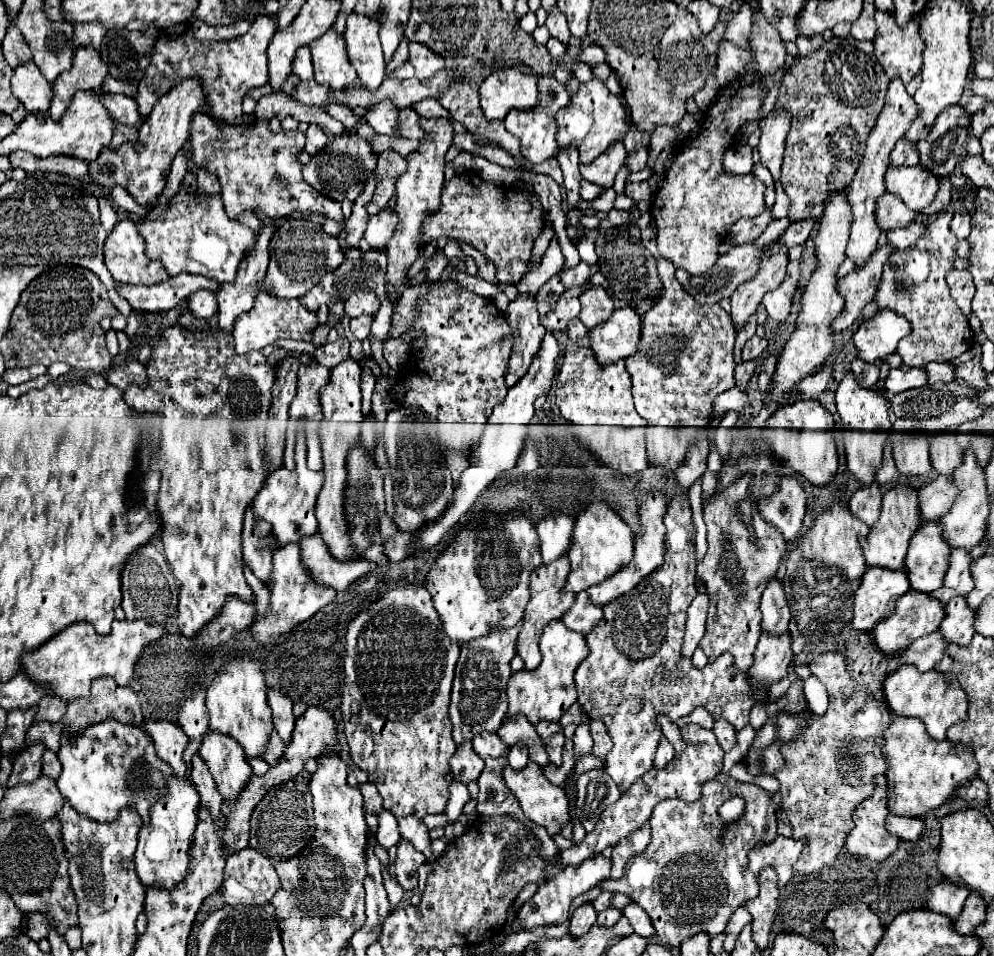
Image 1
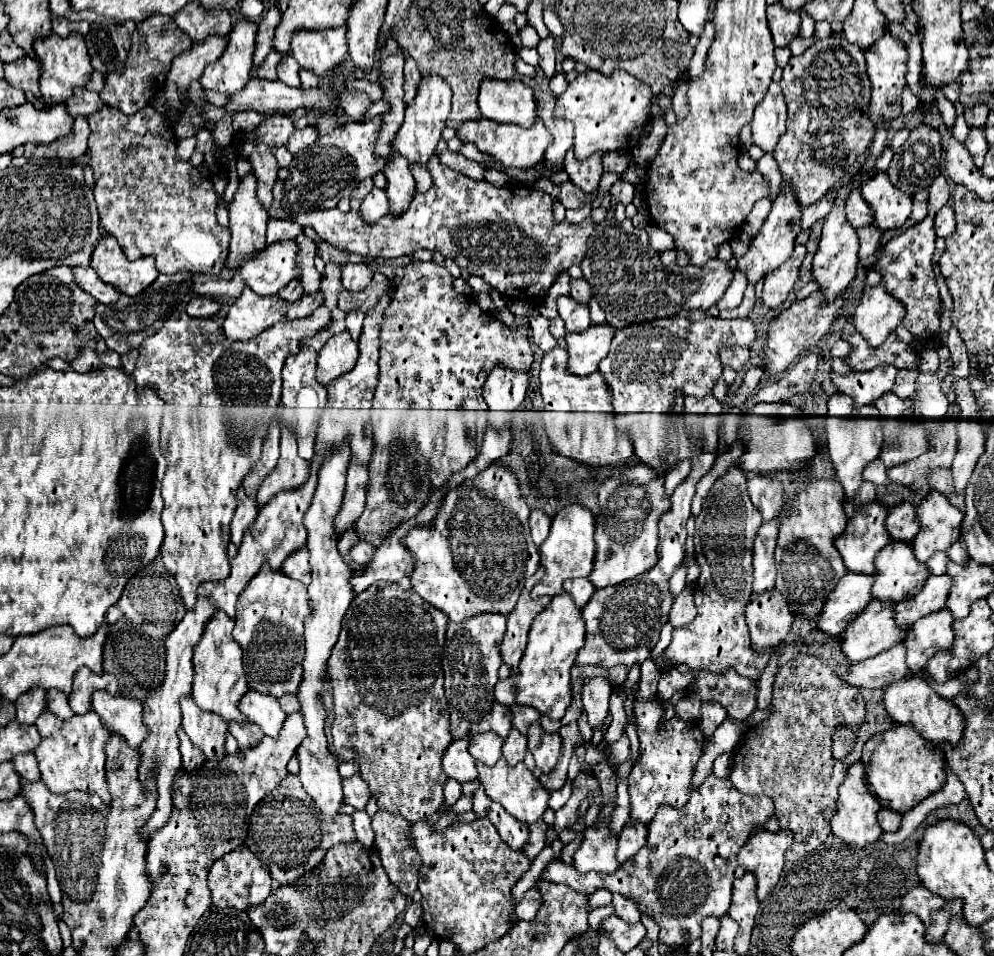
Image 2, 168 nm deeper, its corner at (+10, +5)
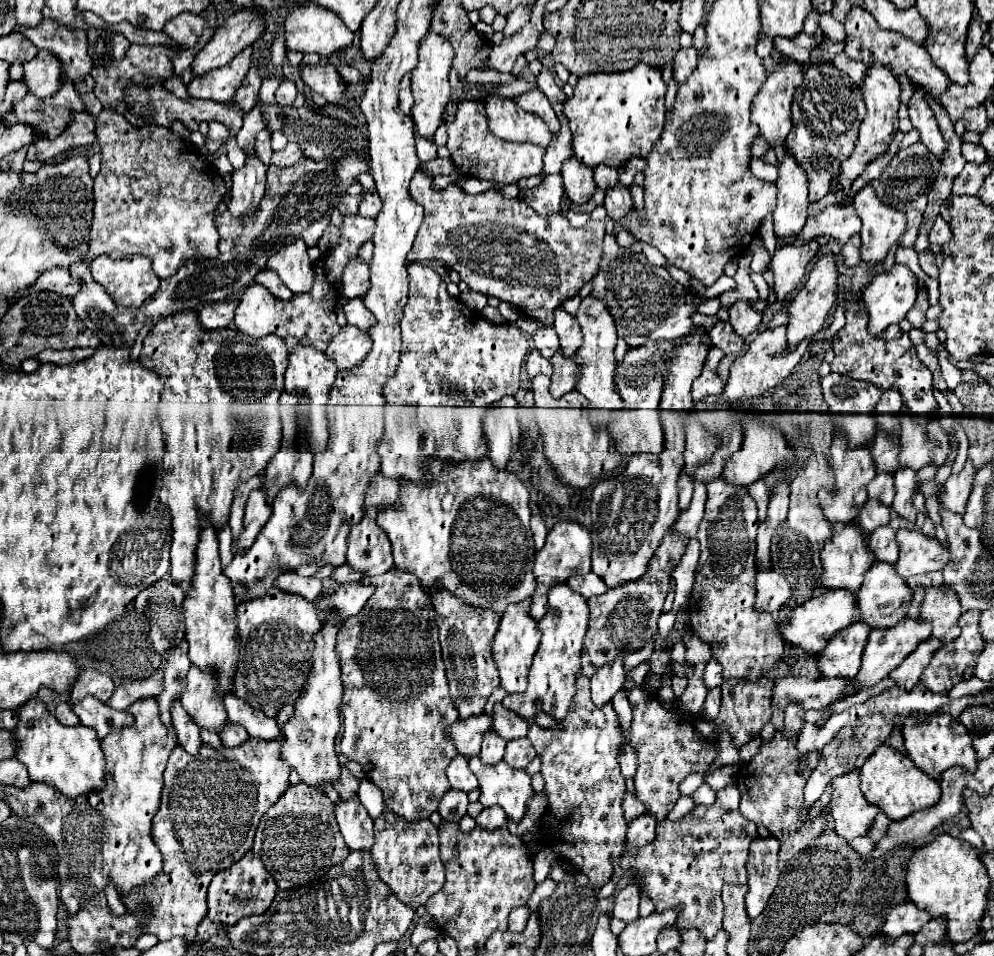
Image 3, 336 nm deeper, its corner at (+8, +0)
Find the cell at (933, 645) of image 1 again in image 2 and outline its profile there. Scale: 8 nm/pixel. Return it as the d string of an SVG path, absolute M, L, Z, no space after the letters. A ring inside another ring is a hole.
M897 644L877 654L875 658L853 664L845 680L859 688L885 688L887 684L903 678L907 672L909 670L905 666L905 644Z

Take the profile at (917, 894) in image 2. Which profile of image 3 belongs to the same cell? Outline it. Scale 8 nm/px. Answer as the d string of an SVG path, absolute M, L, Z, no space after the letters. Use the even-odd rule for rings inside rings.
M905 901L887 915L879 933L885 937L893 937L893 939L903 933L917 933L929 919L931 917L927 911L919 911L913 903Z

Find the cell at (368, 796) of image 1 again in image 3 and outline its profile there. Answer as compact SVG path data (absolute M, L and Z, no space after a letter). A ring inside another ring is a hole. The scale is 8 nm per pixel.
M341 767L341 777L339 777L339 783L333 785L337 789L337 793L341 795L341 799L351 799L355 797L357 793L357 787L359 787L359 781L345 769Z

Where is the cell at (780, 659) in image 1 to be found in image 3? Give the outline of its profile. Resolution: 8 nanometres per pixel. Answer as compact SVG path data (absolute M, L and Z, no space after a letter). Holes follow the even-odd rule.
M757 571L757 611L777 615L791 597L791 585L775 571Z

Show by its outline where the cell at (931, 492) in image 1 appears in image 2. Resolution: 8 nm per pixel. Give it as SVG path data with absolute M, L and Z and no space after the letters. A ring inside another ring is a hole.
M903 500L889 510L887 530L895 540L913 540L917 536L917 504L911 500Z

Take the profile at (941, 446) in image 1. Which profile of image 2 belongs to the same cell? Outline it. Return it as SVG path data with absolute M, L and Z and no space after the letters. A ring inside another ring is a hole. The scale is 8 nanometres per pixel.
M949 468L929 470L929 484L931 484L931 488L943 492L951 502L955 502L951 496L953 494L953 482L951 482L951 470Z

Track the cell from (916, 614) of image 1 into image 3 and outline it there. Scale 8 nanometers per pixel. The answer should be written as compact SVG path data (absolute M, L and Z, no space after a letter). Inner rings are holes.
M853 623L837 635L833 635L827 647L817 655L817 667L821 677L847 677L853 679L859 673L861 653L867 645L869 627L863 623Z

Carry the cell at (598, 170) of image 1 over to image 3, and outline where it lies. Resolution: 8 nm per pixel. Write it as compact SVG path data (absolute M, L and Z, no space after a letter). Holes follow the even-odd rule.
M569 157L561 169L563 175L563 191L573 203L587 203L595 191L593 169L583 167L575 157Z

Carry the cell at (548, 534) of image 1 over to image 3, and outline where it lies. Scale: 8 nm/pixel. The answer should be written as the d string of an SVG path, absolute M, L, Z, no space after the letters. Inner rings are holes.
M533 519L531 521L531 531L533 531L533 541L535 541L535 549L539 551L545 543L545 537L547 537L547 527L541 519Z

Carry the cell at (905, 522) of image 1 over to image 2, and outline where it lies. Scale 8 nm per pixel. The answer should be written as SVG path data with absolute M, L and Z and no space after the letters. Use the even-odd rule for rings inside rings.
M881 500L873 502L873 506L861 506L853 520L849 520L845 532L835 540L849 572L875 572L875 556L889 542L885 514L889 514L889 510Z

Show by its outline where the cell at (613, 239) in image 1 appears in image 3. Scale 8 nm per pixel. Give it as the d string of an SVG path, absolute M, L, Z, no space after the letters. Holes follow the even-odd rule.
M613 235L605 237L601 271L593 279L593 293L603 299L615 317L617 333L627 347L643 347L651 341L673 341L685 337L693 329L691 315L695 313L697 299L683 285L679 285L665 269L655 269L647 263L645 255L633 255L629 249L621 249Z

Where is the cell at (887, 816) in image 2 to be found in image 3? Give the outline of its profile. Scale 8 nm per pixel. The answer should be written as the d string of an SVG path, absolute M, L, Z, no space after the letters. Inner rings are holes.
M879 811L879 815L873 819L873 823L871 823L871 831L869 831L869 839L871 841L879 841L881 837L885 837L887 835L887 827L889 827L889 819L887 819L887 815L883 815L883 811Z

